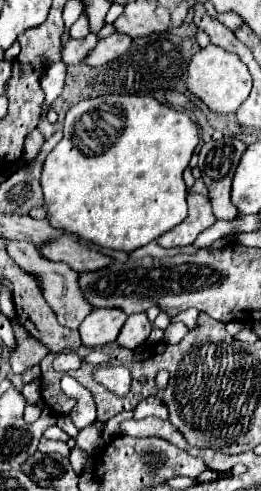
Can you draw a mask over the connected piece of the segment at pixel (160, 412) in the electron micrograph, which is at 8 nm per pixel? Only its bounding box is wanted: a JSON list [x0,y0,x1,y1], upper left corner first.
[134,398,168,420]

